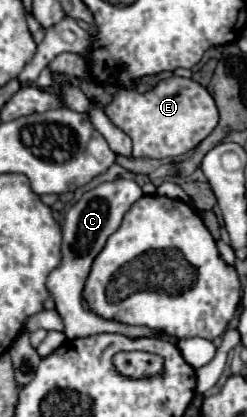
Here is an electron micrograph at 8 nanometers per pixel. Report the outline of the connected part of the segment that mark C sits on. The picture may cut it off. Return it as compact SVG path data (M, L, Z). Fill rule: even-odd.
M116 178L112 182L104 182L88 192L82 194L82 198L68 210L66 218L64 218L64 226L62 226L62 264L48 276L48 290L52 292L54 300L56 300L56 310L60 312L60 316L64 318L64 334L68 340L74 338L84 338L84 336L92 336L92 334L122 334L126 338L156 338L162 336L164 332L160 330L152 330L146 326L128 326L128 324L120 324L114 320L106 320L96 316L94 312L86 312L82 308L82 288L84 282L88 278L90 266L96 258L96 254L102 250L102 246L106 244L106 238L120 226L124 214L130 210L130 206L140 200L144 196L142 188L134 182L134 180L126 180L126 178Z

